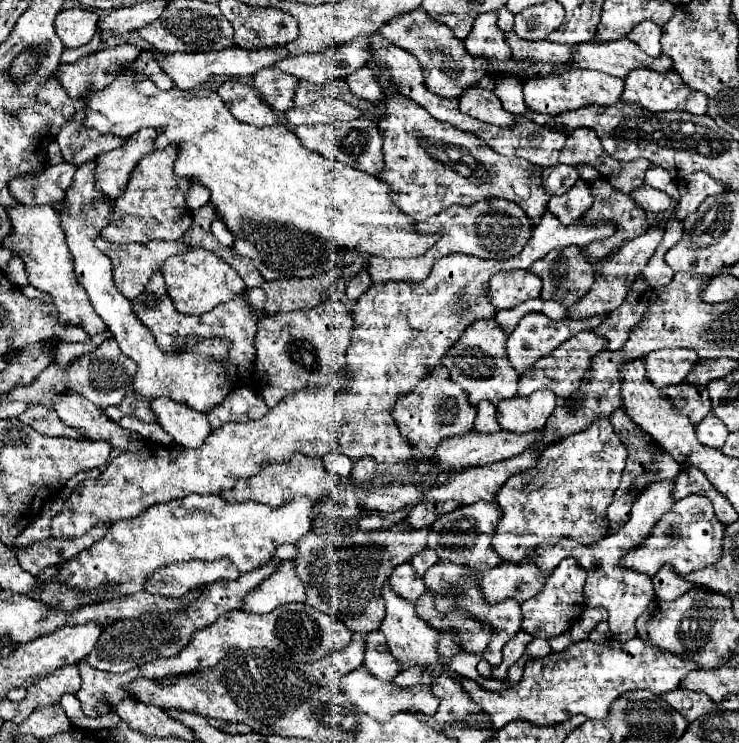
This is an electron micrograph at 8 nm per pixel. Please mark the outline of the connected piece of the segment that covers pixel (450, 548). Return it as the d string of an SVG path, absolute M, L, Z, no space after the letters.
M478 501L468 507L458 507L452 513L442 515L440 519L436 519L436 523L430 525L432 535L428 535L428 547L432 547L440 555L440 559L448 559L448 563L460 563L472 569L484 569L484 567L492 569L502 561L492 551L490 545L498 519L500 519L500 507L496 503Z

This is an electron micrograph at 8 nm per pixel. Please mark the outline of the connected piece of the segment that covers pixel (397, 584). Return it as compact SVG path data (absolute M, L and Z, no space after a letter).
M410 563L398 565L390 575L390 583L392 583L392 591L396 591L396 595L408 599L410 603L416 603L416 599L426 591L424 581L416 575L416 571Z

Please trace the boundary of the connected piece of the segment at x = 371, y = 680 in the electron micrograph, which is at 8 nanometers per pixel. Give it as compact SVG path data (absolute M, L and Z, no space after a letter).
M364 665L354 669L352 673L348 673L342 679L342 691L344 695L366 715L374 717L376 721L390 721L392 715L396 713L424 713L424 715L434 715L440 701L438 697L432 695L430 685L414 685L410 689L400 689L394 683L384 683L380 679L376 679Z

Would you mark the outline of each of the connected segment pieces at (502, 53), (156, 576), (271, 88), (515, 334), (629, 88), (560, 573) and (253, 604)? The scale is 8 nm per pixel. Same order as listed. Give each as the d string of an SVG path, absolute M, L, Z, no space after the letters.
M488 11L476 17L464 45L468 53L484 55L492 65L502 65L512 57L510 47L504 43L504 33L498 27L498 11Z
M230 559L218 561L188 561L188 563L170 563L156 573L152 573L144 591L162 597L180 597L196 587L210 585L222 579L238 579L240 571Z
M264 67L254 75L254 87L274 111L284 113L294 103L298 79L278 67Z
M530 313L530 315L522 317L520 325L508 337L508 347L506 347L508 349L508 359L518 373L524 373L534 365L536 359L540 359L540 355L548 355L552 349L556 349L560 343L564 343L566 339L570 339L572 335L576 335L580 331L592 331L594 327L598 327L604 321L604 317L608 317L608 315L594 315L594 317L588 317L588 319L552 321L544 313Z
M628 75L624 79L622 101L636 103L648 111L662 113L662 111L688 111L696 115L704 115L708 107L708 97L700 91L692 91L678 75L674 81L668 81L670 75L658 75L662 83L642 83L642 75Z
M572 557L564 559L548 577L544 589L532 599L528 599L526 603L522 603L522 615L524 615L522 629L530 633L532 637L540 637L540 639L550 639L550 637L558 637L566 633L576 621L576 611L578 611L578 619L584 613L584 607L586 607L584 581L586 581L586 569L580 567L578 561Z
M284 561L280 563L280 571L272 573L266 583L260 583L260 587L252 589L242 603L244 611L250 613L270 613L276 607L292 601L304 601L306 599L306 589L296 577L294 563Z

